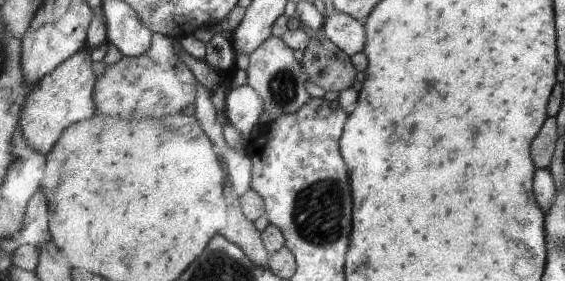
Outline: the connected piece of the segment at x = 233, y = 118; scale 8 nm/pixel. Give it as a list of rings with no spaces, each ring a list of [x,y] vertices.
[[[248,85],[234,86],[227,92],[223,119],[244,134],[245,145],[251,139],[252,128],[259,126],[258,120],[262,112],[265,112],[263,103],[258,92]]]

